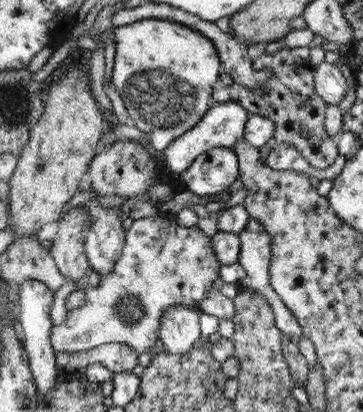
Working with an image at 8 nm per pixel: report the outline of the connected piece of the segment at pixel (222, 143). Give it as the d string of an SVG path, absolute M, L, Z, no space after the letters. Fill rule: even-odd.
M234 101L215 103L214 108L210 108L192 130L186 131L184 135L163 150L166 157L165 168L168 168L172 174L180 176L193 164L194 159L204 155L206 151L218 147L234 148L238 142L244 139L249 116L248 111Z

